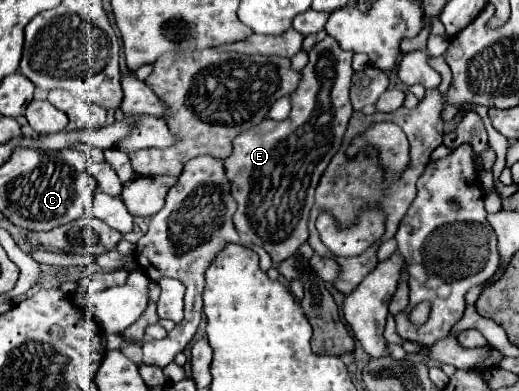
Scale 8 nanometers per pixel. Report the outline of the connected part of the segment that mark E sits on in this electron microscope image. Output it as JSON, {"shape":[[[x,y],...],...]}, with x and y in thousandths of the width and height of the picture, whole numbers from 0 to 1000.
{"shape":[[[628,95],[597,130],[597,156],[582,176],[582,202],[574,228],[559,243],[563,289],[547,309],[509,304],[501,325],[470,335],[451,355],[451,381],[439,407],[432,407],[432,432],[447,473],[447,499],[459,514],[459,540],[451,570],[459,596],[470,596],[489,627],[501,627],[516,642],[524,668],[536,678],[570,647],[574,632],[593,611],[593,555],[605,524],[605,483],[632,427],[640,396],[655,381],[671,304],[678,299],[674,269],[674,202],[678,202],[678,136],[655,130],[640,95]]]}

